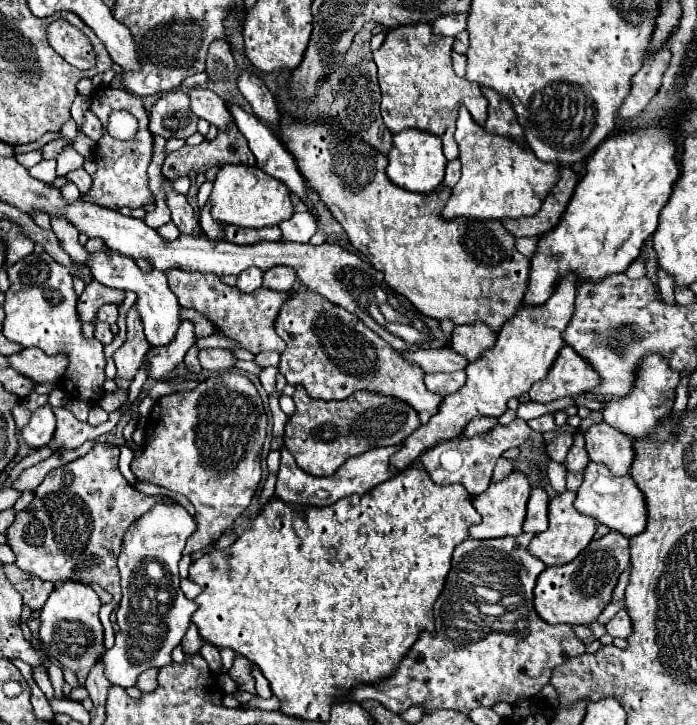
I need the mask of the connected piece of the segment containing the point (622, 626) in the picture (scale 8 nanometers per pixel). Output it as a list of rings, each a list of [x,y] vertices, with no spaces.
[[[619,610],[615,618],[605,624],[605,628],[607,628],[607,634],[611,634],[613,638],[627,638],[631,634],[631,618],[625,610]]]

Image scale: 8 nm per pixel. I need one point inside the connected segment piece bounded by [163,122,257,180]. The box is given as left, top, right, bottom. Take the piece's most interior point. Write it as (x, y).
(230, 147)

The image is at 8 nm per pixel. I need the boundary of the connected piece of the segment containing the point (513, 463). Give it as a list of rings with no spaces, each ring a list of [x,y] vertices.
[[[499,458],[495,464],[495,472],[493,472],[493,482],[505,478],[507,474],[511,474],[513,470],[517,470],[517,460],[507,460],[507,458]]]

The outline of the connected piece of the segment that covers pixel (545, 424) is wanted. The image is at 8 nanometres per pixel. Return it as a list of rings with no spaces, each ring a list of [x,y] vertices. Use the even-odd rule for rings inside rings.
[[[543,414],[543,416],[539,416],[539,418],[535,418],[535,420],[529,420],[527,422],[535,432],[551,432],[551,430],[557,430],[557,424],[555,424],[555,418],[553,418],[553,414]]]

